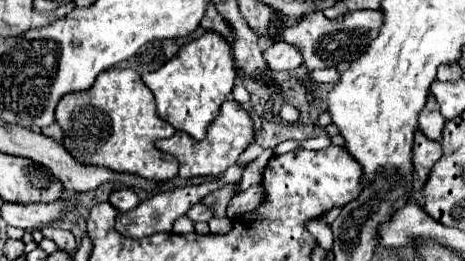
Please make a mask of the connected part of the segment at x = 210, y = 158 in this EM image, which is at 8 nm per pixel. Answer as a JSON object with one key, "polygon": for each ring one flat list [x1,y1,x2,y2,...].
{"polygon":[[224,101,220,107,220,115,214,119,214,123,208,127,208,135,202,141,196,141,188,133,176,131,170,139,158,139,156,147,160,151,166,151,174,155,180,163,180,177,192,179,192,177,218,177,224,173,230,165,236,163,238,155,254,141,252,135,252,121,248,113,236,103,236,101]]}

